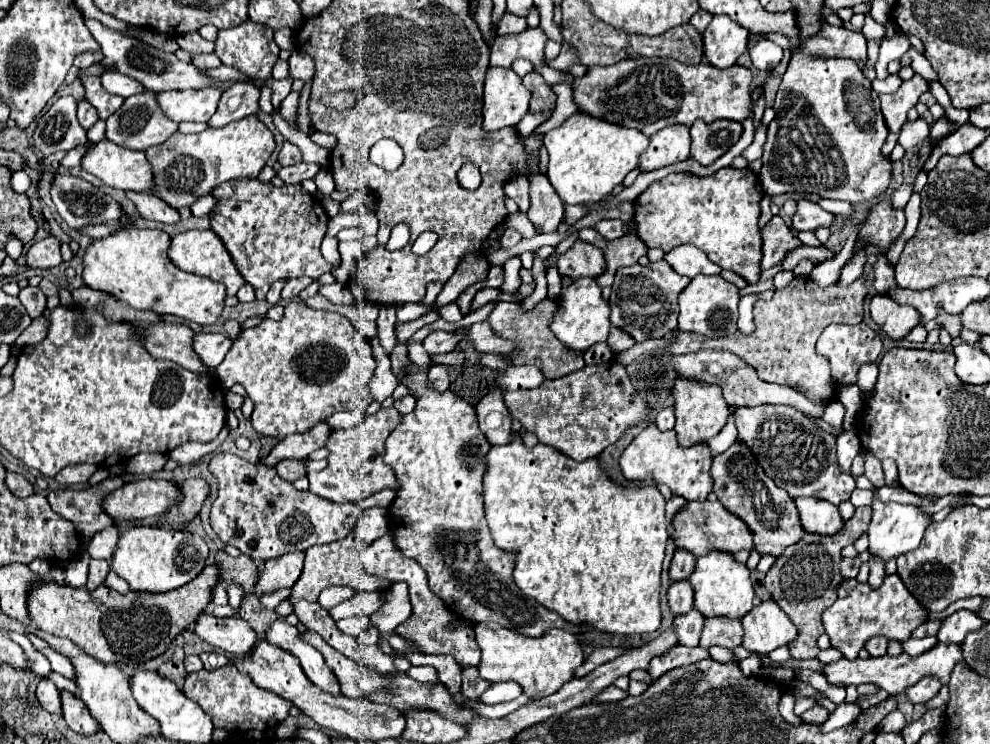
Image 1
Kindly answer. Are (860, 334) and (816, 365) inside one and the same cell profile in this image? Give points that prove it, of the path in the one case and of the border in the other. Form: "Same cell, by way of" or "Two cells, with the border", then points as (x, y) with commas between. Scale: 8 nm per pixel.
Two cells, with the border (833, 395), (834, 377), (831, 375), (831, 364), (824, 355), (817, 351), (818, 338), (830, 324), (856, 325), (863, 322)

